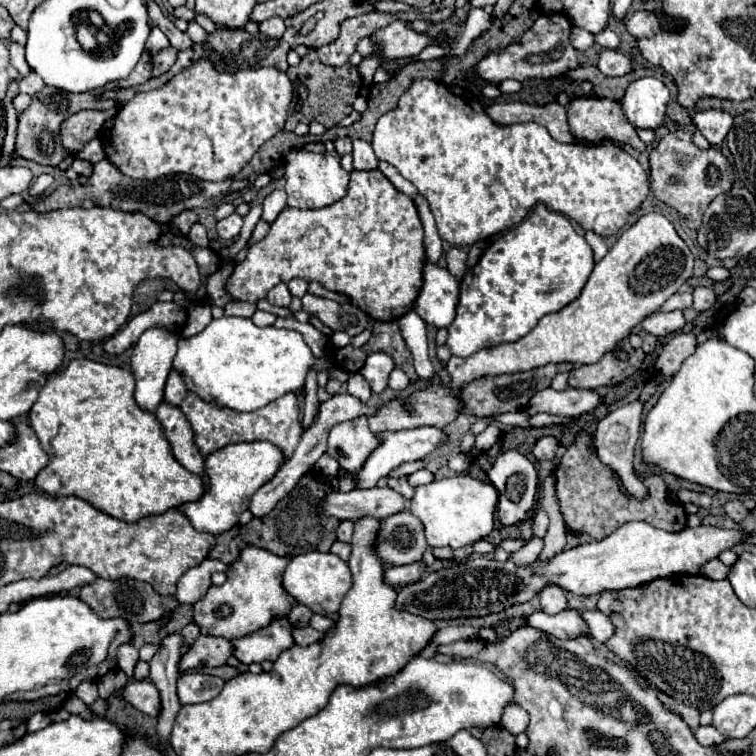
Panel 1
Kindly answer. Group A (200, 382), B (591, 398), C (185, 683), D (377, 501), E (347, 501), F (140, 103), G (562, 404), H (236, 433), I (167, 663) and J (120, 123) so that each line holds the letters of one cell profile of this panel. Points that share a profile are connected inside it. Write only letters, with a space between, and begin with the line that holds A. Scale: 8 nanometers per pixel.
A
B G
C
D E
F J
H
I

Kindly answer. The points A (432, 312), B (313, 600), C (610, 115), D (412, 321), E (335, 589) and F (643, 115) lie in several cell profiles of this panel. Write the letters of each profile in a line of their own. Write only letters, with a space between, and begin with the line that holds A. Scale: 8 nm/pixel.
A
B E
C
D
F

